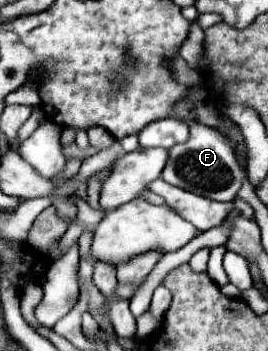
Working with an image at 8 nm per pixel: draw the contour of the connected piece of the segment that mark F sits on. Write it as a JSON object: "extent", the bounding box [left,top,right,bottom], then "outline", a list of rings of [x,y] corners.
{"extent":[162,114,246,202],"outline":[[[194,114],[188,116],[187,120],[190,136],[186,142],[170,148],[170,158],[166,162],[166,168],[162,170],[162,180],[204,198],[222,200],[222,202],[234,200],[242,186],[242,180],[246,178],[246,170],[240,166],[236,152],[228,146],[228,142],[218,130],[198,124],[194,120]]]}

